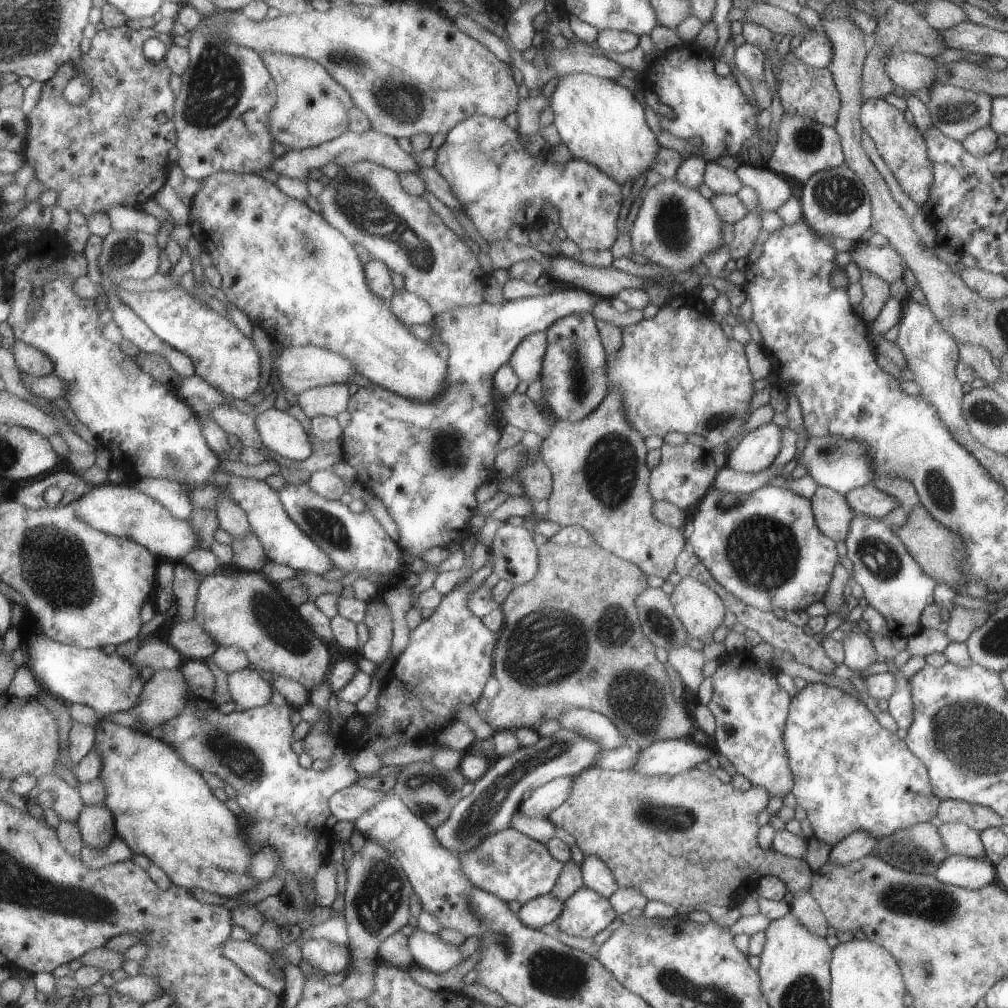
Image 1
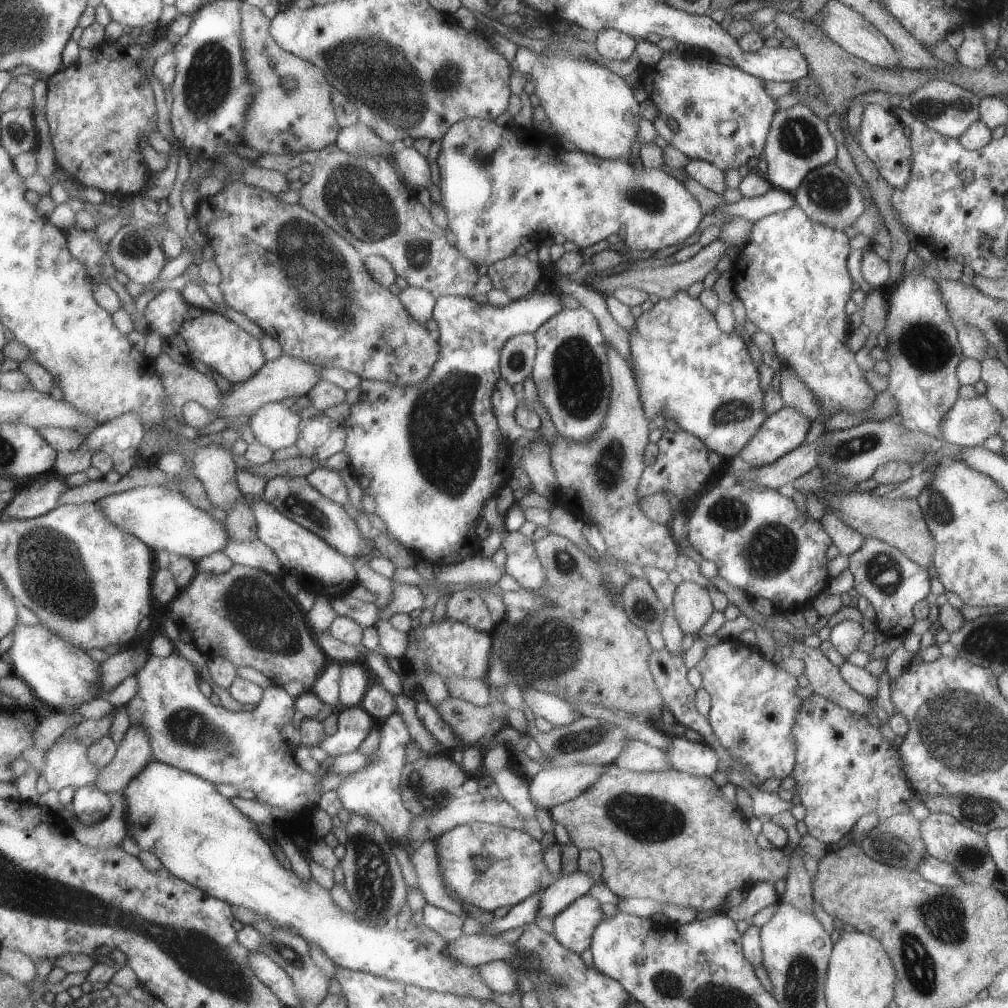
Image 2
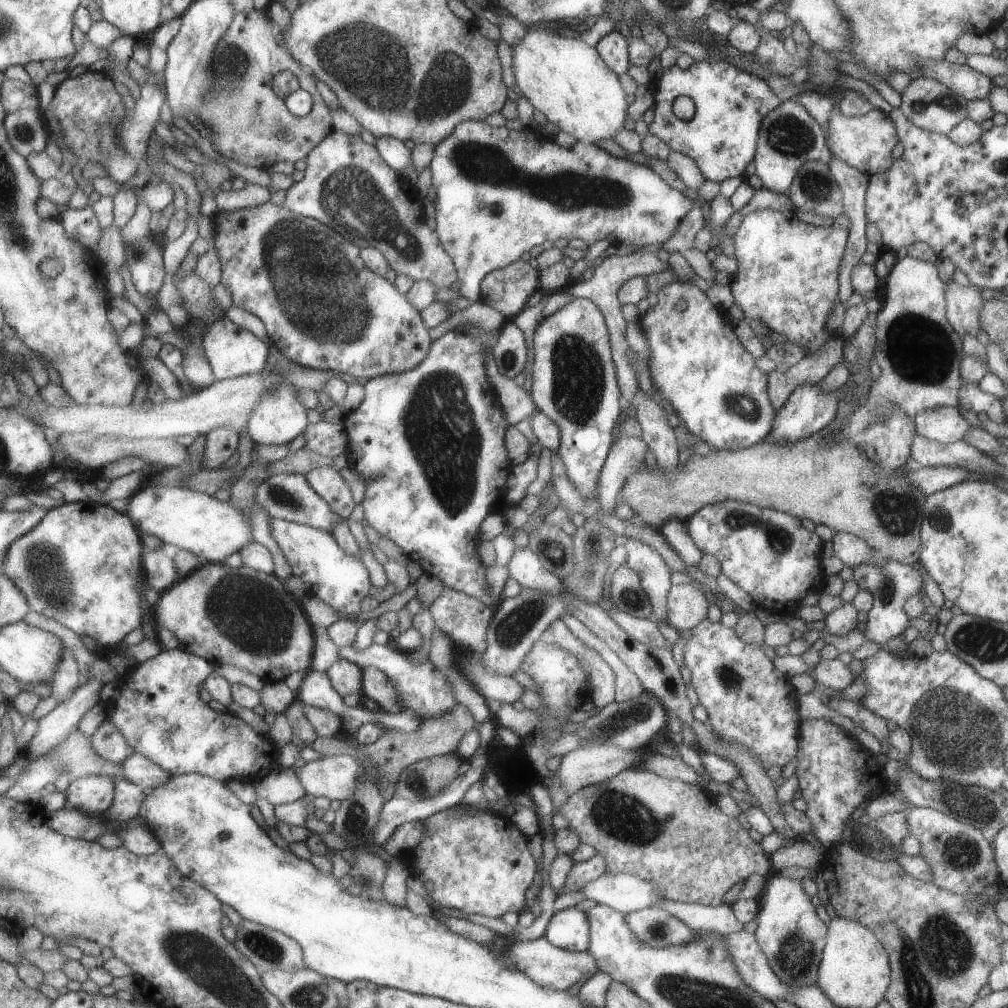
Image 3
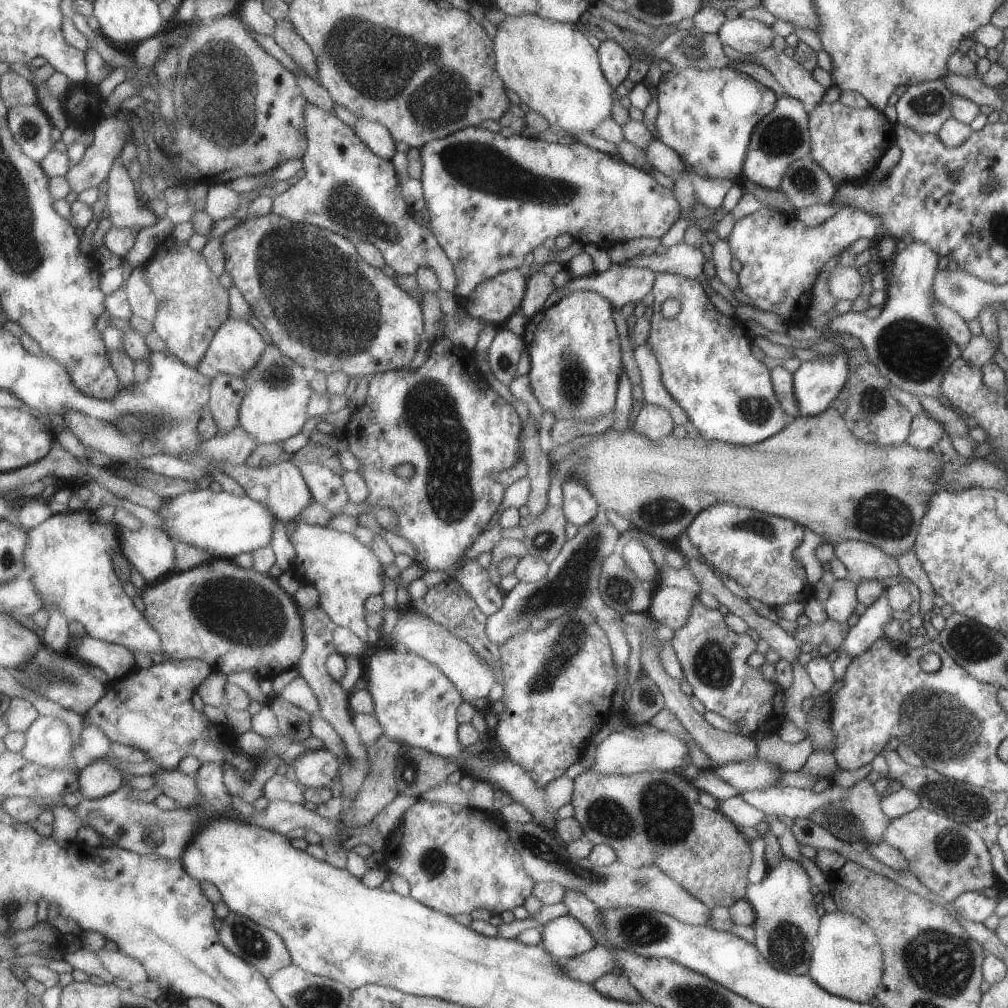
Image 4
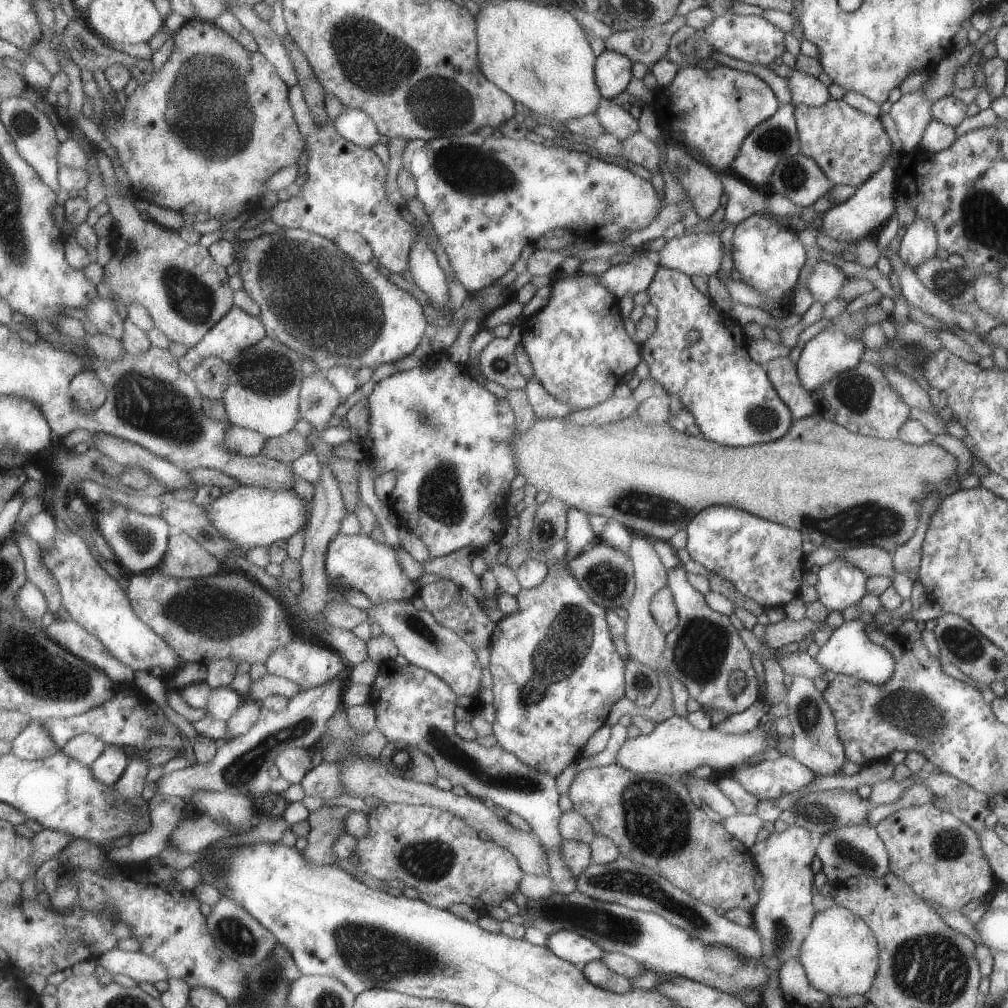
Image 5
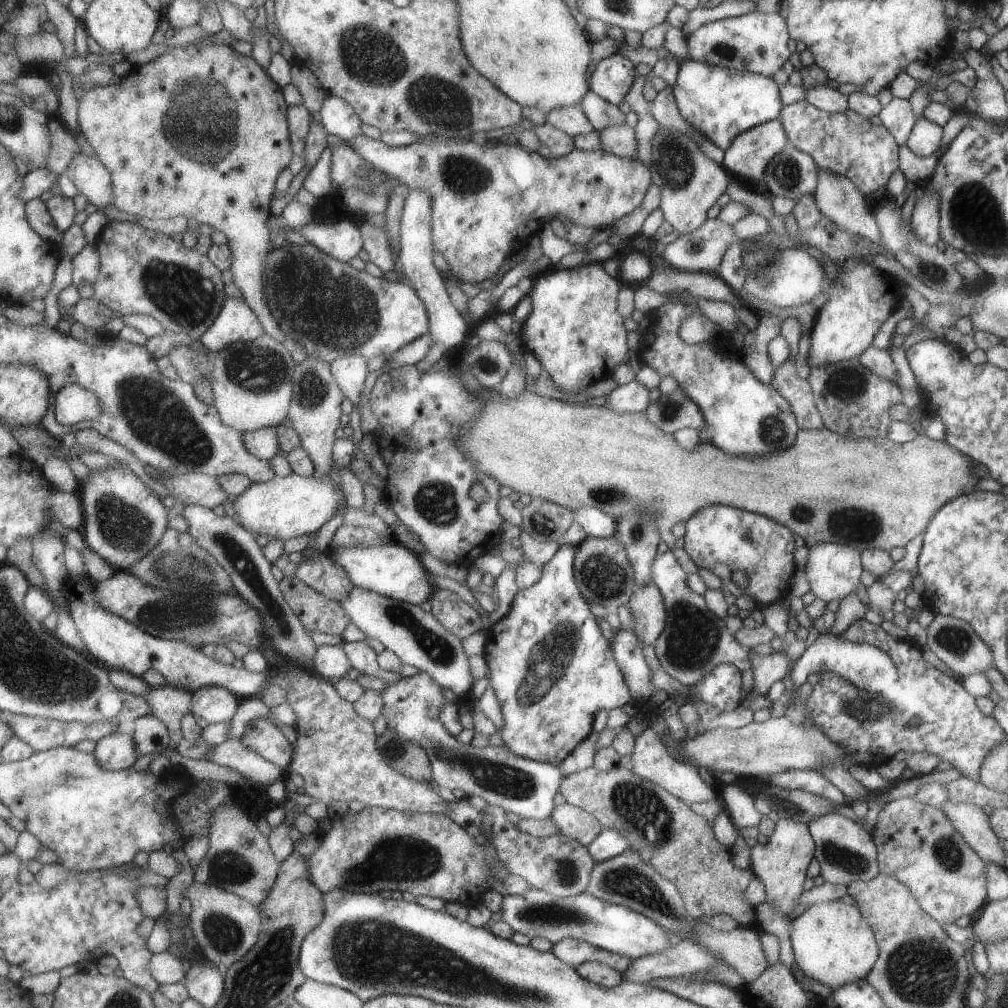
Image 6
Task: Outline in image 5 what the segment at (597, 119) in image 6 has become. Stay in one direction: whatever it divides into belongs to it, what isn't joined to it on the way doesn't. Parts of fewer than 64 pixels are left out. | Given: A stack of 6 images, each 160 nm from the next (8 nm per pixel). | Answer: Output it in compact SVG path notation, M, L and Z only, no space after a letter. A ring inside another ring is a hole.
M601 98L595 114L604 128L604 132L612 134L620 141L628 139L638 131L637 119L633 119L629 115L629 111L622 110L620 106L613 104L610 100Z

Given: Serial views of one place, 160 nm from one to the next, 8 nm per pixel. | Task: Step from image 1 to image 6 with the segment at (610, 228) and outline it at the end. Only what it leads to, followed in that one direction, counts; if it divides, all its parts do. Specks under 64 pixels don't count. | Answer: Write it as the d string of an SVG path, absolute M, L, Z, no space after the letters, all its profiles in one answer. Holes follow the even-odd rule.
M366 135L358 136L352 141L349 141L349 146L353 147L359 154L363 155L378 171L382 171L390 176L391 179L400 180L401 184L405 184L411 189L428 190L434 202L433 217L433 238L434 247L436 252L440 252L443 258L450 265L451 271L455 272L456 276L462 282L470 282L471 284L481 284L483 280L487 278L493 278L495 274L502 270L503 263L509 261L515 254L524 250L527 246L527 238L531 234L535 234L541 226L545 223L549 223L552 218L554 220L569 220L573 225L581 225L584 227L597 230L598 228L612 227L612 224L622 216L629 214L632 210L635 210L643 195L647 190L647 185L650 183L650 172L646 166L638 159L630 159L618 157L603 150L599 151L584 151L579 149L573 149L571 152L565 154L565 156L550 157L548 159L542 158L537 151L530 151L524 149L519 143L503 144L495 142L493 144L487 143L485 145L477 144L475 140L471 138L467 139L453 139L452 141L447 139L439 139L438 141L417 141L404 147L392 147L386 142L375 140Z

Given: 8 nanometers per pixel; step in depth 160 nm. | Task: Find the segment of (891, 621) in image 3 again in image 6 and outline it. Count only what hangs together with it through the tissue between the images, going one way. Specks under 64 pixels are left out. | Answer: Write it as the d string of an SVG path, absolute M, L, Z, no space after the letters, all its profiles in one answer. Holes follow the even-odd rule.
M833 633L818 635L816 640L794 662L789 677L793 686L799 686L812 672L820 675L825 671L847 679L858 689L877 694L889 694L893 683L898 678L895 665L884 650L867 643L854 643Z

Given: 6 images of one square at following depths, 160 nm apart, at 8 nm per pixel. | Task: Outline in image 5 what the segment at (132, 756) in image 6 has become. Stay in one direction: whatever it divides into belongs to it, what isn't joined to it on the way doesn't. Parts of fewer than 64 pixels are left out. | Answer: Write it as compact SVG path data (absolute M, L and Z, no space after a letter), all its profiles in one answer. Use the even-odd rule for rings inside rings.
M107 747L107 750L91 765L94 775L107 786L114 787L130 763L122 747Z

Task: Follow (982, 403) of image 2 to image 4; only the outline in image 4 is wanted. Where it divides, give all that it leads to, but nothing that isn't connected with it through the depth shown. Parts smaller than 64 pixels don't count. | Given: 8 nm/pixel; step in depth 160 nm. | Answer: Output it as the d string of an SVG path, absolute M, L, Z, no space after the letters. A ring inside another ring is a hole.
M923 410L912 416L906 443L916 449L931 451L935 450L943 434L945 434L945 429L941 421Z

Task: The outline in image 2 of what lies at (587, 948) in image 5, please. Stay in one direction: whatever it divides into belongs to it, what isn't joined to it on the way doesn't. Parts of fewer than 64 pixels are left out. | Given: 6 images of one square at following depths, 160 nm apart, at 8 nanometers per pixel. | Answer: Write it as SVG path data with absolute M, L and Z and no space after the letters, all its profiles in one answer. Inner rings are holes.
M587 893L573 900L567 908L553 916L554 938L578 955L589 948L595 926L605 917L599 904Z

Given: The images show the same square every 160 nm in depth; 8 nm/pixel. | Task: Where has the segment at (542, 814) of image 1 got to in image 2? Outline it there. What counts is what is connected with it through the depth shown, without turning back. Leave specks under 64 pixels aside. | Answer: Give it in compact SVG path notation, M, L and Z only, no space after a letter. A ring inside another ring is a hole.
M569 764L551 766L537 772L529 782L529 798L535 808L549 811L553 806L580 796L603 774L605 765Z

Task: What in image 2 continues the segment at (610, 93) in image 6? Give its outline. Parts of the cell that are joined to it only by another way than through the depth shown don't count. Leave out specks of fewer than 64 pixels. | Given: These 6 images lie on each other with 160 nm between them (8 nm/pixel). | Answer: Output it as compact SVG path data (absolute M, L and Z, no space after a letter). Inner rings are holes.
M614 29L599 30L596 33L593 48L597 55L605 60L627 60L635 51L635 40Z

